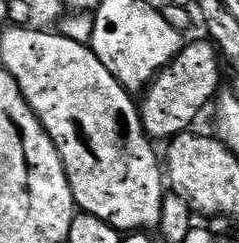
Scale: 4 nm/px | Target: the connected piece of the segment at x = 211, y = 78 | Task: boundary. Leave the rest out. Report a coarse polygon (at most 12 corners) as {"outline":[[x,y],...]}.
{"outline":[[190,40],[140,98],[141,126],[165,143],[222,88],[212,41]]}

